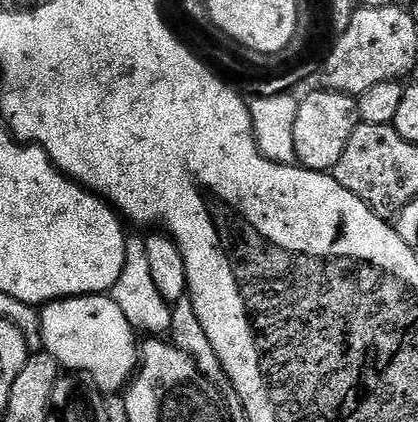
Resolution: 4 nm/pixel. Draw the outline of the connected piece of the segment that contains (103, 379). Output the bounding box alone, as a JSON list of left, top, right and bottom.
[40,294,139,393]

